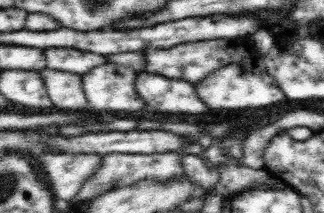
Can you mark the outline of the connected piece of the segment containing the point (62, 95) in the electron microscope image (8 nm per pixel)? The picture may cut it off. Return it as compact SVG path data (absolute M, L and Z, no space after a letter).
M43 71L47 93L53 99L53 105L63 109L87 109L87 97L83 91L83 81L79 75L61 73L61 71Z

